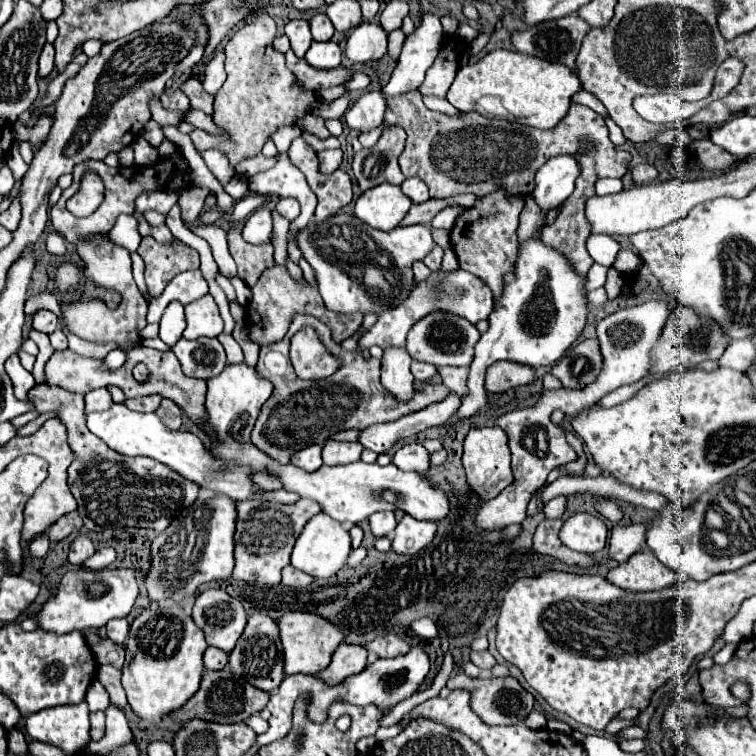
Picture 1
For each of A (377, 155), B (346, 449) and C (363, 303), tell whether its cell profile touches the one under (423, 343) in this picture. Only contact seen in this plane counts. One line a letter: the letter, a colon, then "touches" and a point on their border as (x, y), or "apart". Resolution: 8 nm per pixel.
A: apart
B: apart
C: apart

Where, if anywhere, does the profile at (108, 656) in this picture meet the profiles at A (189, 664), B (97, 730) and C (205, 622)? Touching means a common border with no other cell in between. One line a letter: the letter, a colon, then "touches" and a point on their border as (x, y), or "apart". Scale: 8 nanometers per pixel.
A: touches (124, 657)
B: apart
C: apart

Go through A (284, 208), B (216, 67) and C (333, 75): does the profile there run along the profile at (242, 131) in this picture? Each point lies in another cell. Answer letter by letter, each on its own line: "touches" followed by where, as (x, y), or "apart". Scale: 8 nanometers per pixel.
A: apart
B: touches (224, 69)
C: touches (295, 77)

